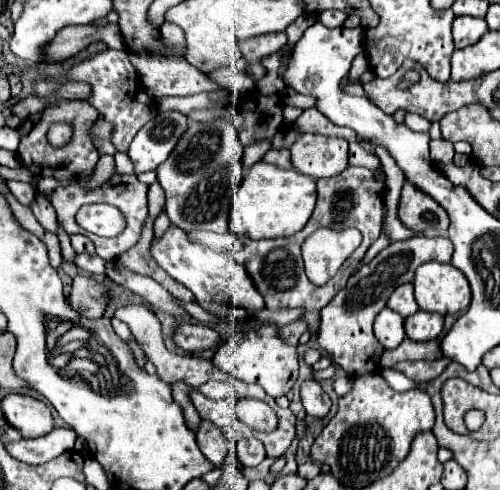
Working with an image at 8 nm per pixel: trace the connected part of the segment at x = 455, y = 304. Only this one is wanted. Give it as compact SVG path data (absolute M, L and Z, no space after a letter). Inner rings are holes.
M422 264L416 270L414 294L422 310L442 316L462 312L470 304L470 284L466 282L466 276L452 264Z

